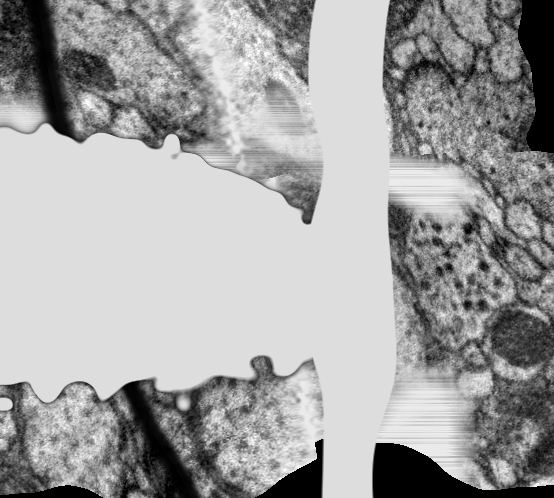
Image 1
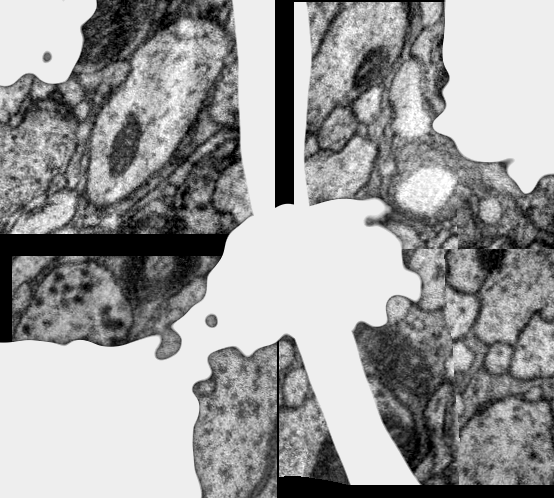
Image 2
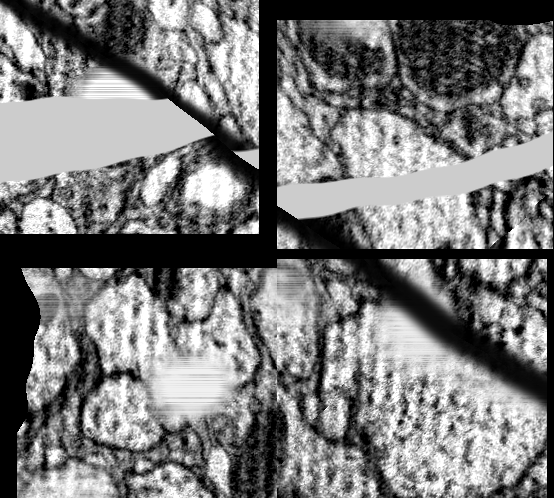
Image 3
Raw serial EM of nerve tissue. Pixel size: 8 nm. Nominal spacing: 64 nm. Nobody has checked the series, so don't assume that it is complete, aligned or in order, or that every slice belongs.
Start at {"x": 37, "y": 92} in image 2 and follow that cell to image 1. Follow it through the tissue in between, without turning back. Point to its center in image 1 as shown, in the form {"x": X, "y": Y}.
{"x": 429, "y": 51}

